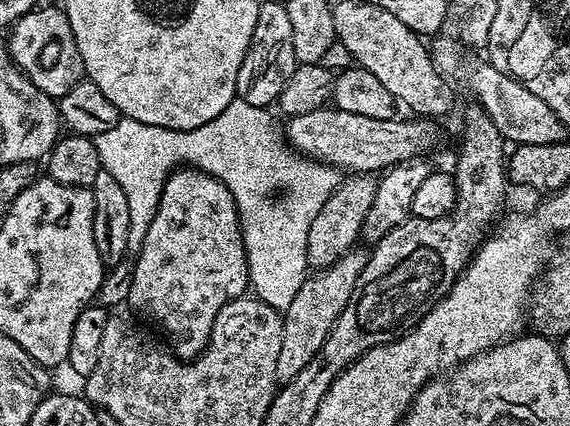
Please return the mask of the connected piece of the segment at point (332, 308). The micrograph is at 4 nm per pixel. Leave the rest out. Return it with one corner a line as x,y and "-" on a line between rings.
348,252
327,269
319,269
313,275
307,276
300,291
296,291
292,303
288,303
288,307
282,313
280,356
276,358
276,375
279,382
285,383
300,375
300,370
312,360
312,355
316,355
316,351
324,347
328,331
332,331
340,311
344,311
356,287
356,279
360,279
360,271
364,271
366,266
367,254
358,252

